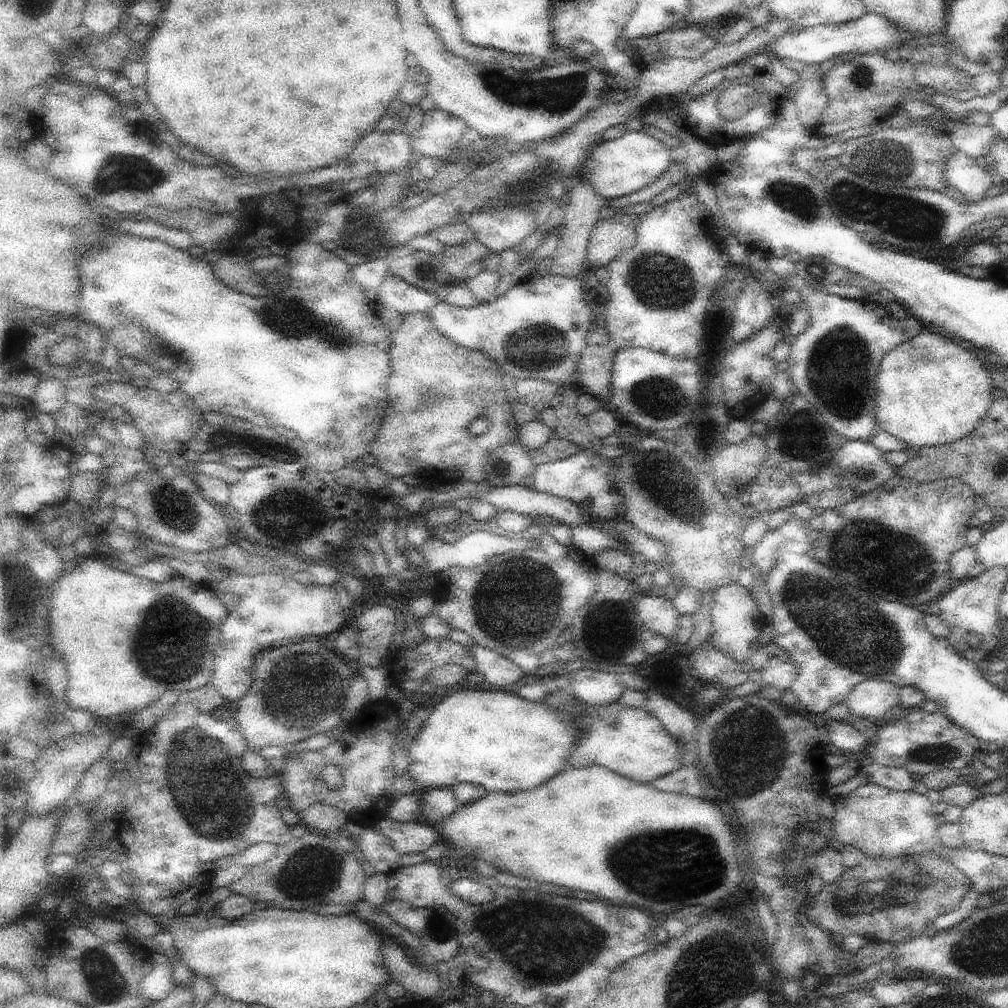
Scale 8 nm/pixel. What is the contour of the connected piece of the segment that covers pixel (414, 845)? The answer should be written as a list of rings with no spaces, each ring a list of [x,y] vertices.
[[[384,816],[375,826],[392,841],[401,855],[426,852],[430,846],[441,840],[439,829],[423,820],[399,823]]]

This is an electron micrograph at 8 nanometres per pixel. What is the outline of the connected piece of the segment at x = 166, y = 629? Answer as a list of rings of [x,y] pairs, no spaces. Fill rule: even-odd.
[[[84,557],[77,563],[75,568],[65,572],[56,586],[54,594],[50,600],[50,614],[48,614],[48,624],[50,624],[50,644],[56,650],[56,654],[64,660],[66,677],[69,680],[65,695],[70,708],[88,710],[96,714],[97,719],[114,719],[116,716],[124,716],[140,712],[144,708],[154,704],[156,700],[168,690],[174,688],[176,692],[191,691],[211,682],[215,669],[214,649],[220,640],[220,633],[224,621],[229,613],[224,607],[225,601],[213,594],[206,582],[193,582],[180,574],[174,575],[170,580],[159,583],[146,577],[139,577],[135,574],[122,572],[104,564],[100,559],[94,557]]]

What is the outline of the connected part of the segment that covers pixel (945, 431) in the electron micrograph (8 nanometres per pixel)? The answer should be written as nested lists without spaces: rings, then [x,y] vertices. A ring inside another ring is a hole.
[[[924,327],[923,330],[885,354],[876,379],[875,396],[875,424],[878,430],[896,436],[916,450],[967,437],[980,424],[994,402],[992,381],[982,361],[973,352],[962,348],[955,337],[931,328]]]

